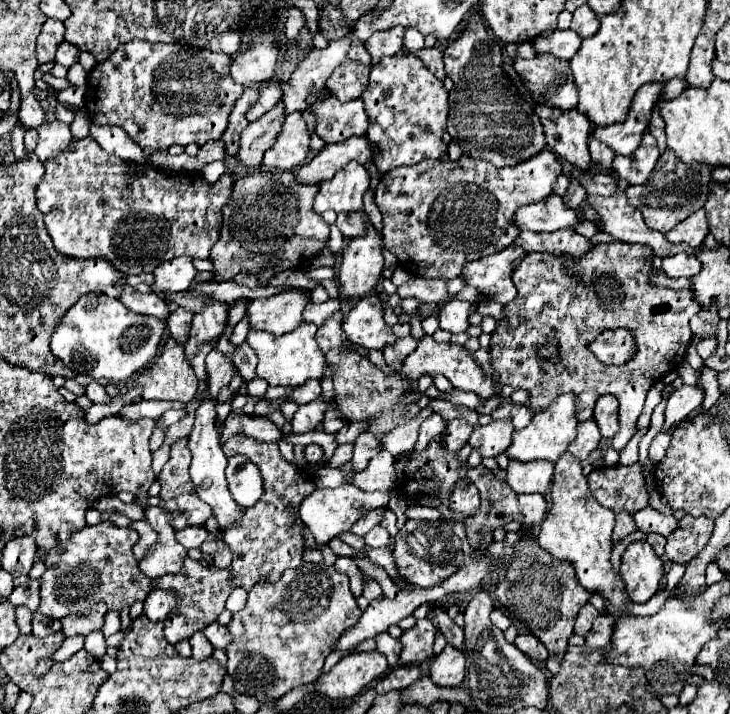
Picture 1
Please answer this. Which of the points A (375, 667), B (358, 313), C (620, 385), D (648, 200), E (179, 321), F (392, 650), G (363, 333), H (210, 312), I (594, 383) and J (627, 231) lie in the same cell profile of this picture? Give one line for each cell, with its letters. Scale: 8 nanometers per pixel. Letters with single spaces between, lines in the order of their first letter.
A
B G
C I
D
E
F
H
J

